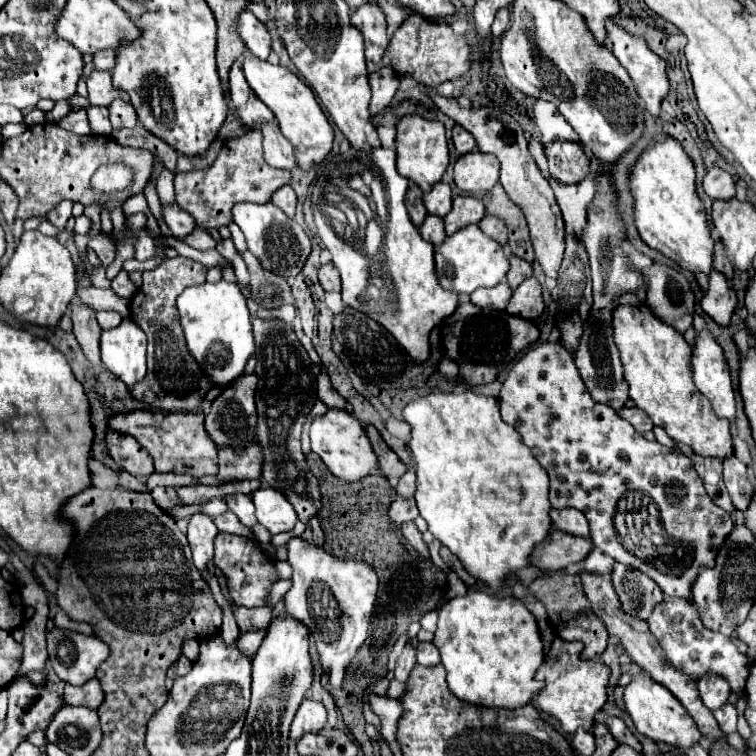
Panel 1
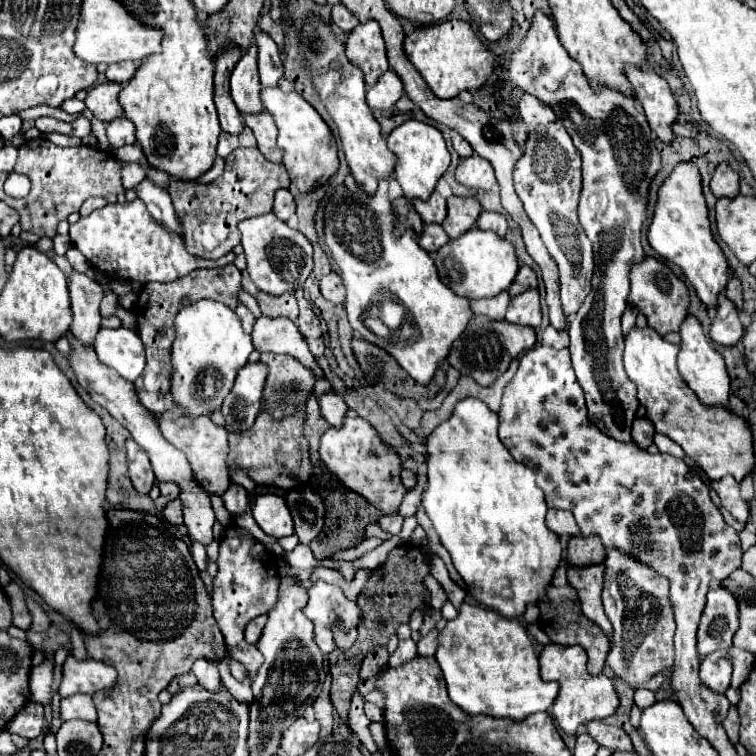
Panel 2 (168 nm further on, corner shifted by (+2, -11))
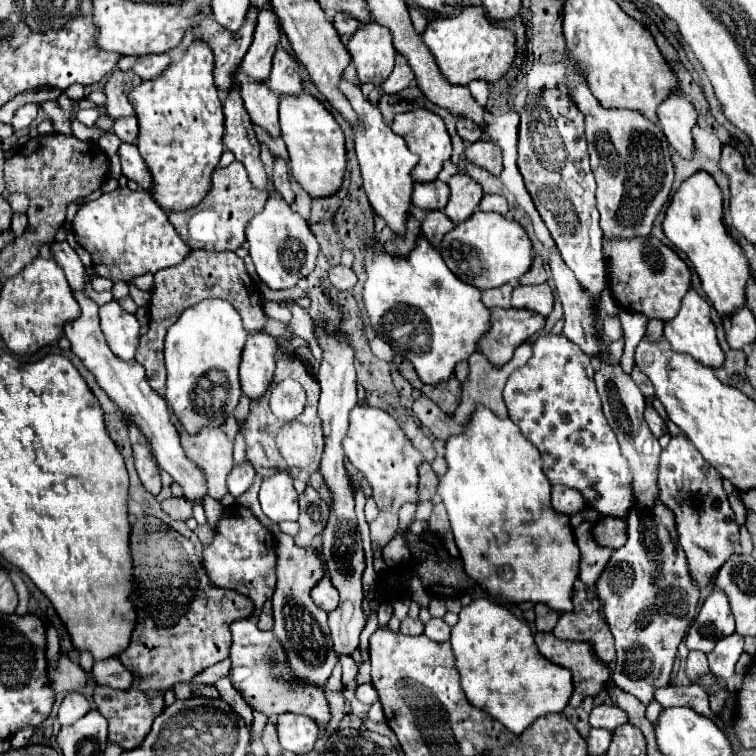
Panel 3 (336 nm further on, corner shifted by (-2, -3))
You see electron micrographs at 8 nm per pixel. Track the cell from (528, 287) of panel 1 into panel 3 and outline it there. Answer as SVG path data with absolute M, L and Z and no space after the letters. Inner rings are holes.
M548 283L544 285L518 285L512 291L512 307L516 309L528 309L538 315L550 315L554 305L552 289Z

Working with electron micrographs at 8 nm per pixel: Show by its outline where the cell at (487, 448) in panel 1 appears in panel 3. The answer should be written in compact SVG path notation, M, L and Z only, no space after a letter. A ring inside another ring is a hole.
M476 405L472 417L464 425L464 433L446 441L446 473L440 477L438 495L448 511L454 541L460 549L466 573L478 581L490 595L502 595L506 603L544 603L564 613L572 609L572 583L578 577L580 551L572 539L568 515L552 511L548 479L542 473L538 449L522 437L518 425L510 419L496 417L488 407Z

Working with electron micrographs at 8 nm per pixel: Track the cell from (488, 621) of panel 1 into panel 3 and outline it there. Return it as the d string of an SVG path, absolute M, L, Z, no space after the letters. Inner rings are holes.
M476 599L462 607L458 623L452 627L450 645L468 701L500 721L510 733L520 735L540 715L560 713L568 705L572 695L570 671L544 659L534 645L530 625L506 607L488 599Z

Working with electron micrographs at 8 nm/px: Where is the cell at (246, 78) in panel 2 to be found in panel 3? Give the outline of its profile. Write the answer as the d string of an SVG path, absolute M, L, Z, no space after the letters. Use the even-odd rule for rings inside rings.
M262 7L254 31L254 41L240 63L240 71L258 83L264 83L270 75L272 51L276 51L276 43L280 43L280 21L270 9Z

